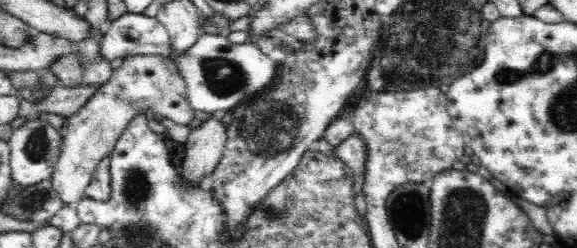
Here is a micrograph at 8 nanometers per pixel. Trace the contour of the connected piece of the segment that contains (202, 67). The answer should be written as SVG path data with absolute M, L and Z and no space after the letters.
M201 33L190 49L175 57L185 80L189 105L194 111L212 115L230 111L251 96L269 90L279 76L279 62L265 55L255 43L234 44L225 35Z

